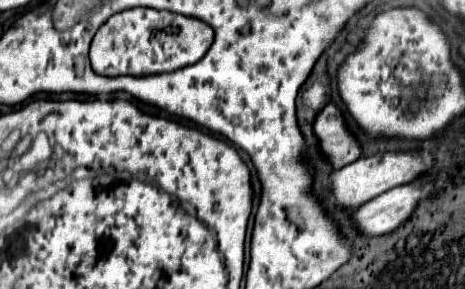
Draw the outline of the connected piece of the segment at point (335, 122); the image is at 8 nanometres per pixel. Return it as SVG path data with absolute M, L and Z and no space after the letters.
M328 103L312 123L314 135L318 139L318 147L332 169L342 169L344 165L356 161L360 157L360 145L350 135L344 125L340 111Z

